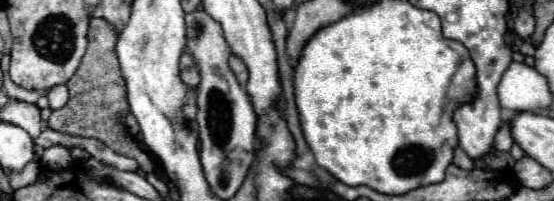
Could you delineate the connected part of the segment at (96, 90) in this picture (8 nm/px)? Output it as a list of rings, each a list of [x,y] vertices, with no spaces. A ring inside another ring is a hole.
[[[91,18],[87,54],[83,56],[73,78],[67,82],[69,102],[61,110],[53,110],[47,124],[49,128],[63,134],[97,138],[113,152],[119,152],[123,156],[131,156],[131,158],[139,156],[143,162],[141,168],[145,172],[153,172],[155,164],[151,164],[151,158],[137,146],[135,138],[127,132],[127,126],[123,122],[123,118],[129,114],[129,104],[127,104],[125,80],[121,76],[115,44],[117,44],[117,36],[113,26],[107,24],[103,18]]]

